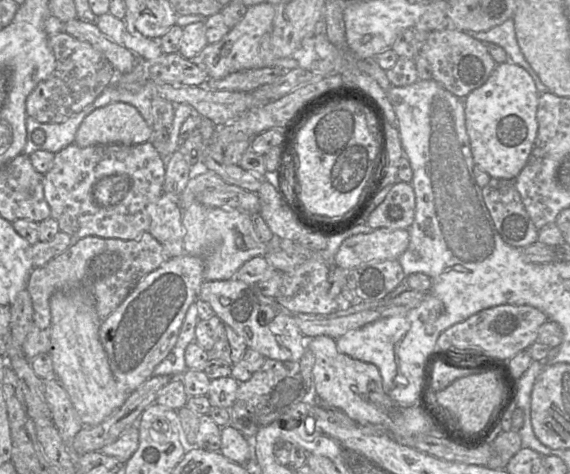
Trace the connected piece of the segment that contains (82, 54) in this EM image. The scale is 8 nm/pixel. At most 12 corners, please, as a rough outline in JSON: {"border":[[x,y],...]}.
{"border":[[48,35],[56,67],[26,100],[40,123],[92,104],[117,73],[90,43]]}

